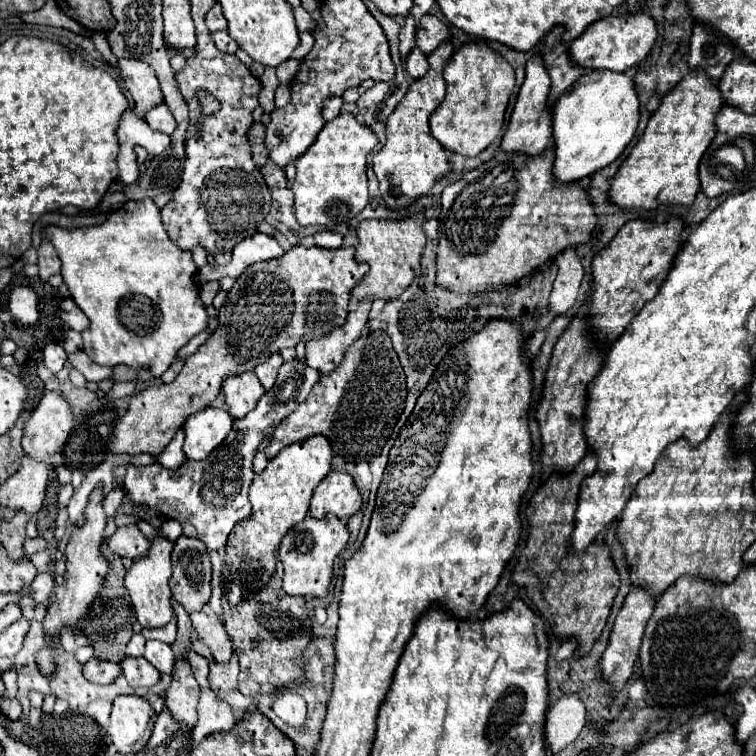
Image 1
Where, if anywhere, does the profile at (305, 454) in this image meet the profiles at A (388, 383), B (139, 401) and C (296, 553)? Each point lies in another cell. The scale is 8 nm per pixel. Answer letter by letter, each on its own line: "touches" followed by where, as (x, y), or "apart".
A: touches (306, 438)
B: apart
C: touches (286, 533)

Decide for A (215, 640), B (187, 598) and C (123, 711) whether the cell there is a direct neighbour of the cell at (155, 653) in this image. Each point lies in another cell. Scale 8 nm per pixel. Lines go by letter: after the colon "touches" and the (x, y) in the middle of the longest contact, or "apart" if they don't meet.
A: apart
B: apart
C: apart

